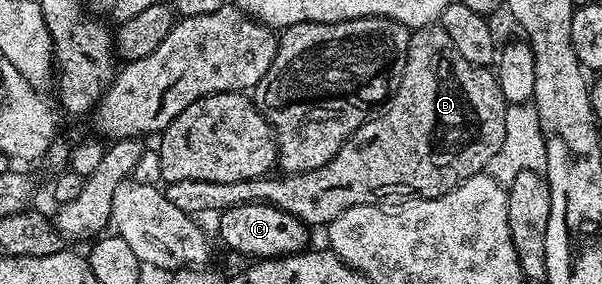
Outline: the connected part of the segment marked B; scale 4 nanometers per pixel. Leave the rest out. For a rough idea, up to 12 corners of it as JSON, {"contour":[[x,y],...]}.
{"contour":[[415,30],[385,113],[305,173],[167,182],[178,211],[242,203],[326,227],[441,197],[506,139],[491,68]]}

